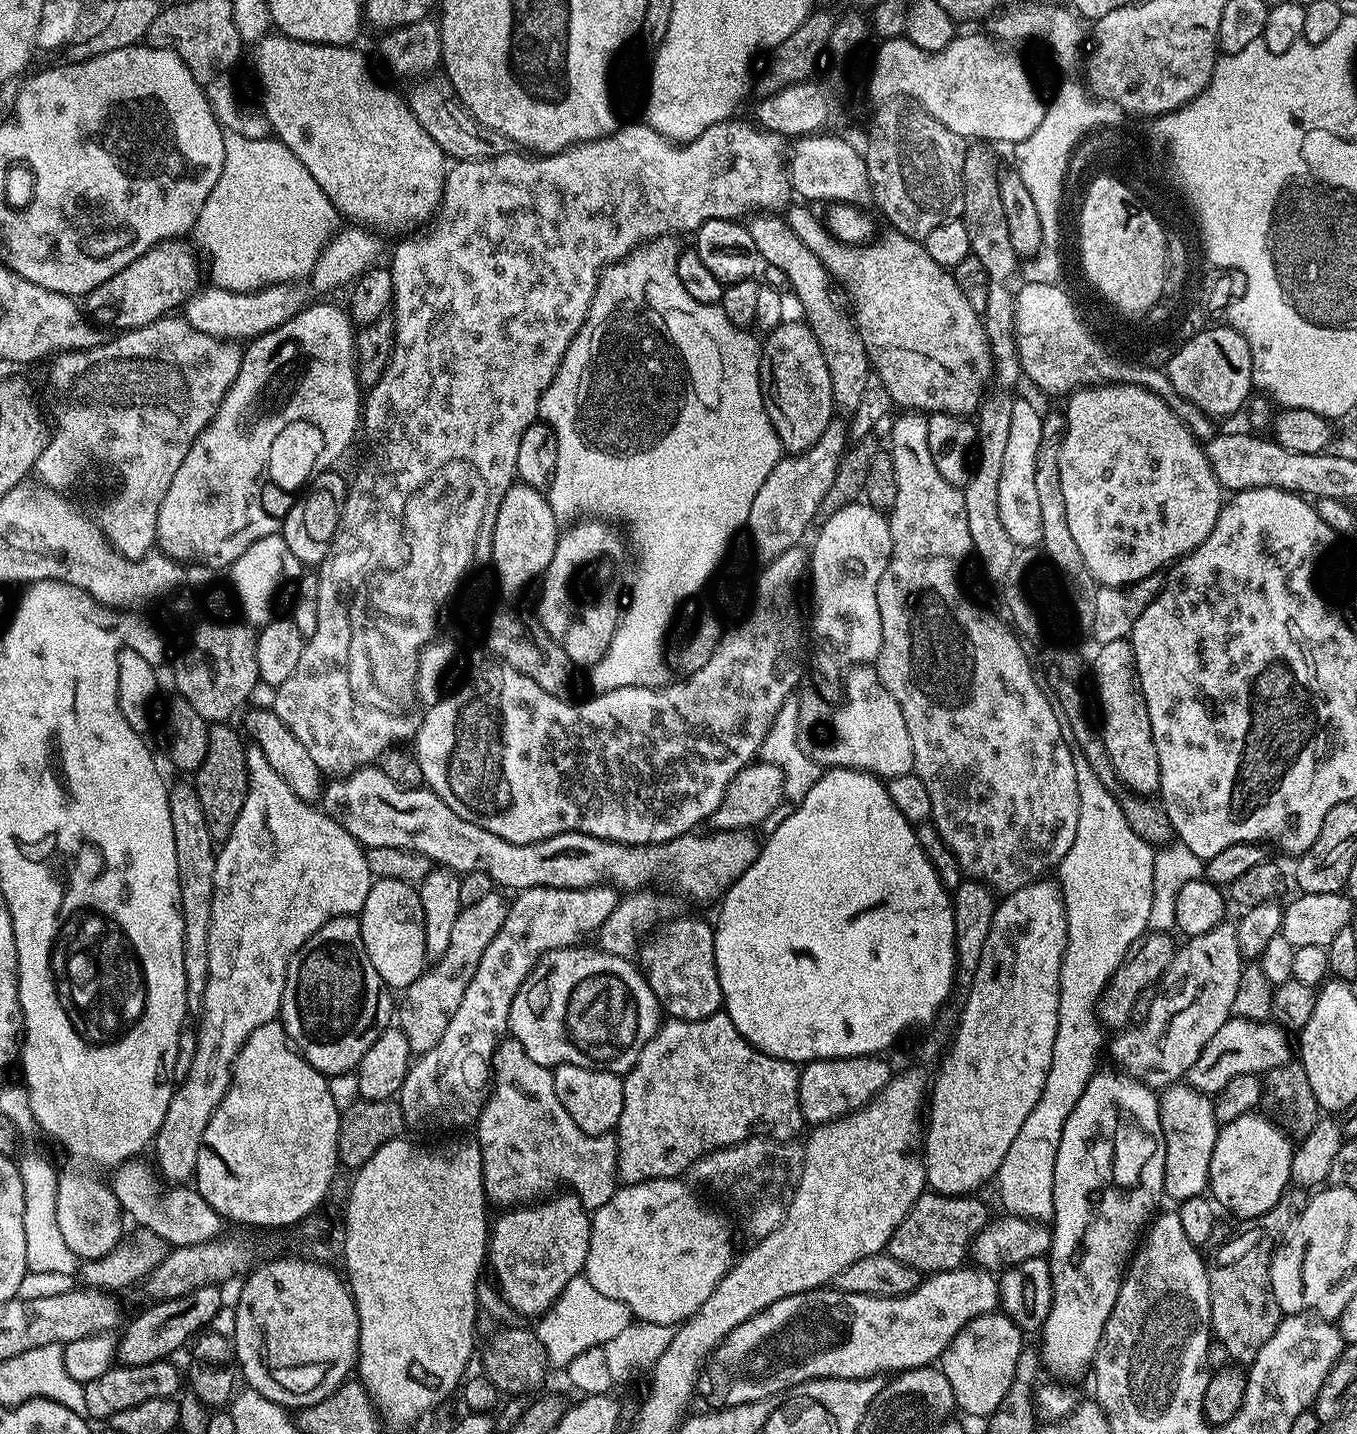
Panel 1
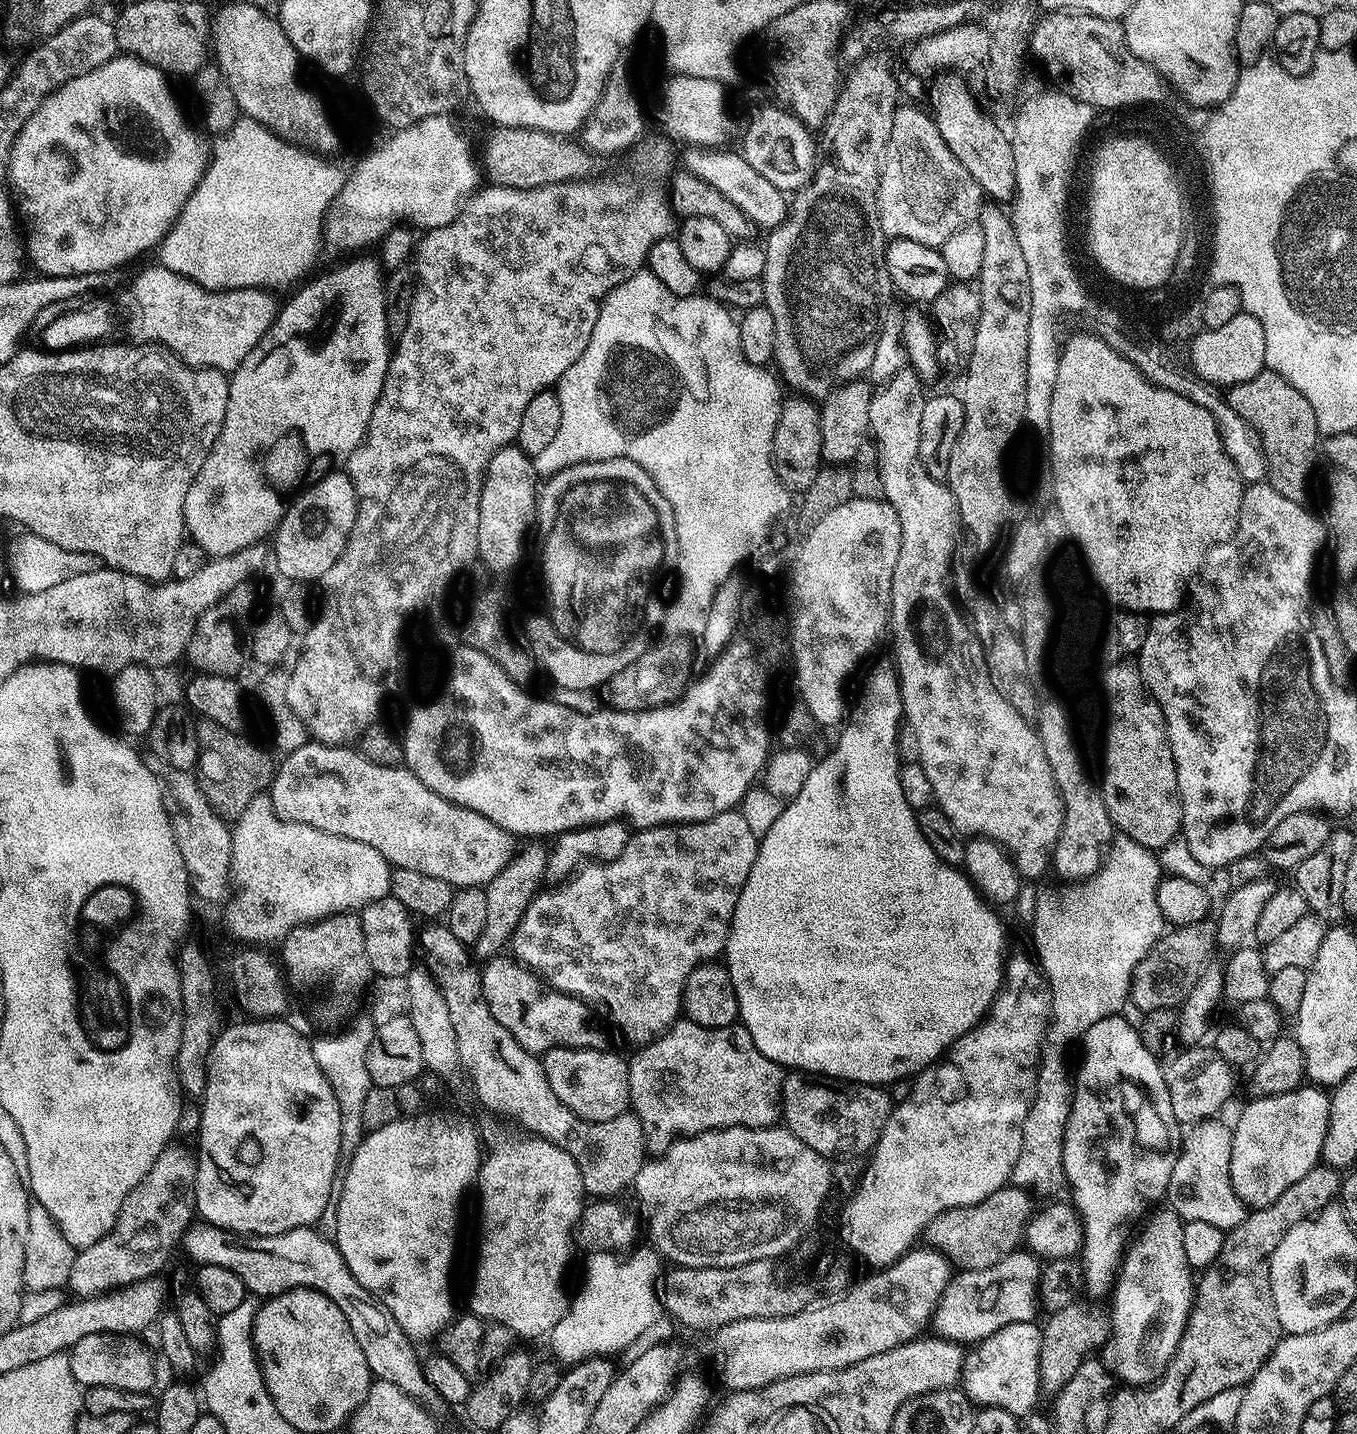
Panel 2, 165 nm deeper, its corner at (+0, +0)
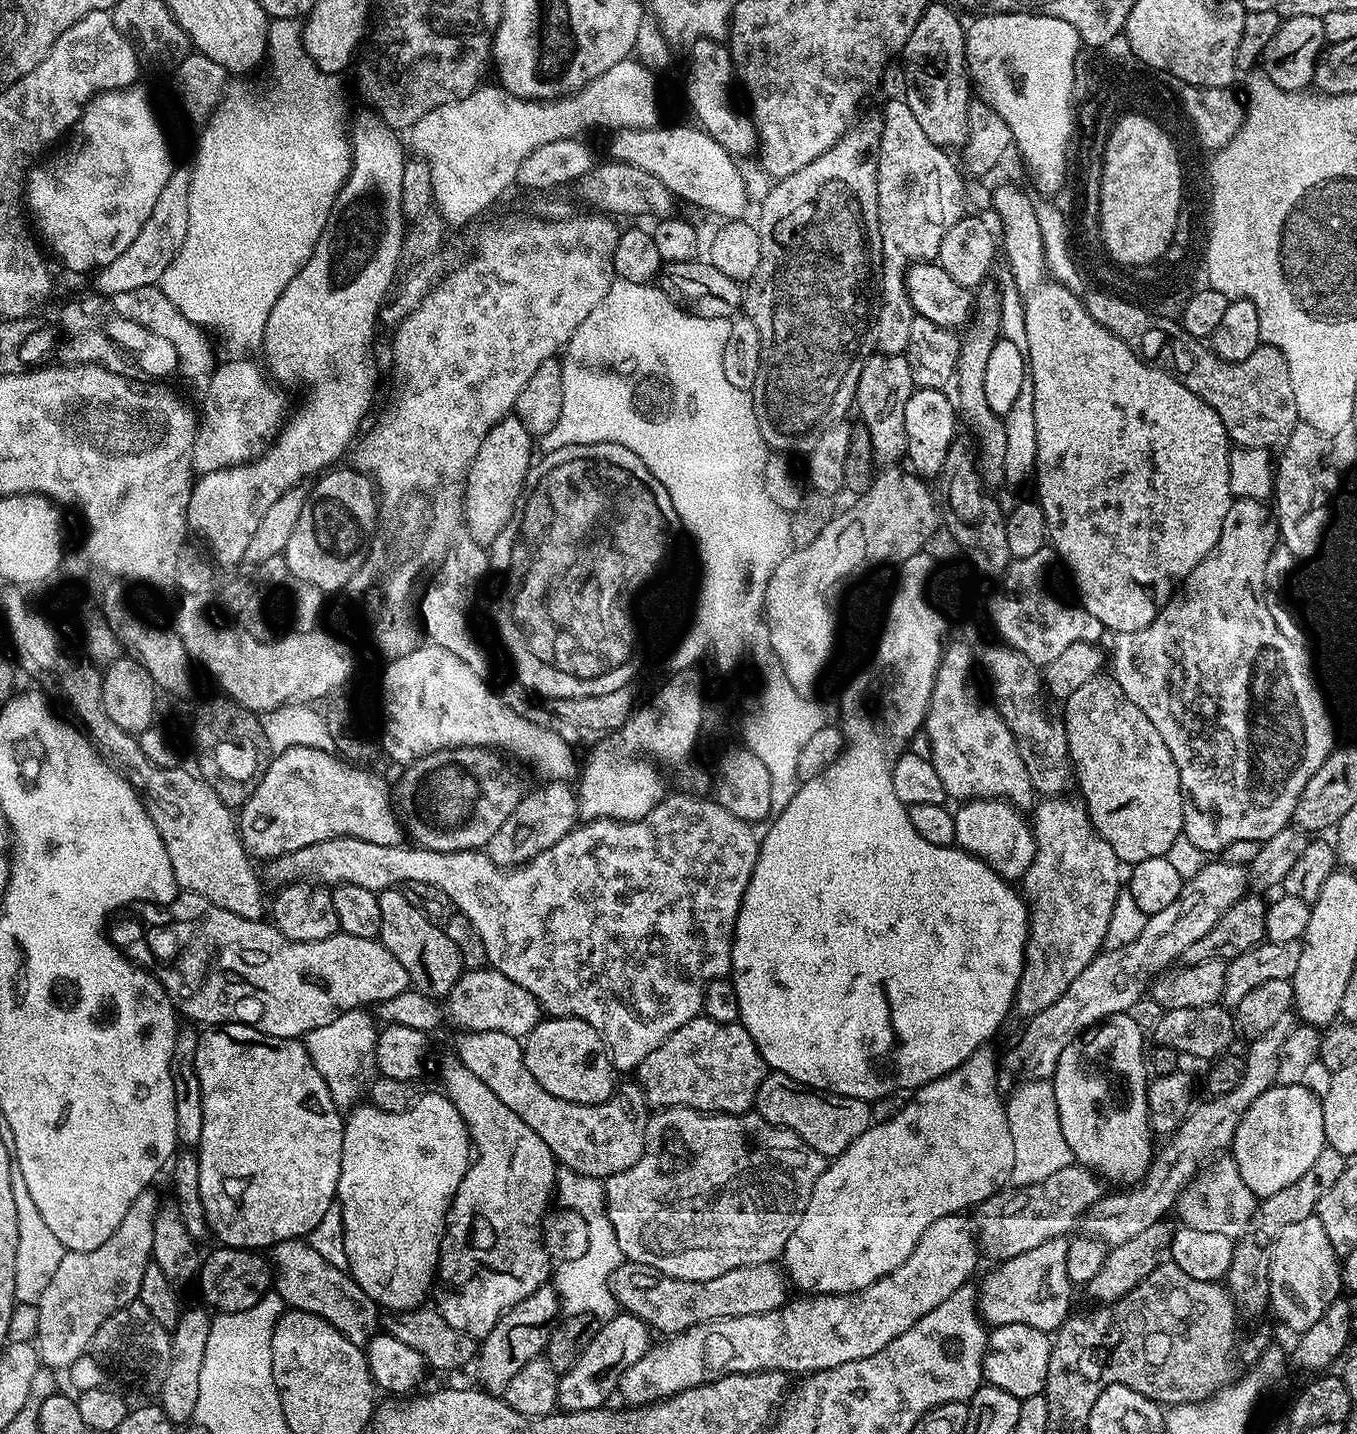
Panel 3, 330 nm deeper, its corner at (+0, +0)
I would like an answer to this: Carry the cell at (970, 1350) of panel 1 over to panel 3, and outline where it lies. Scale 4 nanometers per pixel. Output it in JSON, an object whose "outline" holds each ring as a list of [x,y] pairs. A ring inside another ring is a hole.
{"outline":[[[997,1324],[988,1333],[988,1349],[984,1355],[985,1381],[992,1384],[995,1388],[1006,1390],[1006,1394],[1014,1394],[1019,1400],[1041,1395],[1044,1391],[1044,1383],[1048,1377],[1051,1353],[1052,1340],[1049,1333],[1025,1324]]]}

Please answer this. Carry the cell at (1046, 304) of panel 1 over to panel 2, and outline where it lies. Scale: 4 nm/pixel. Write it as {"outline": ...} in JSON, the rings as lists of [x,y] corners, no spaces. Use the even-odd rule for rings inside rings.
{"outline":[[[1118,338],[1114,340],[1116,351],[1121,352],[1129,362],[1135,366],[1137,370],[1154,386],[1165,388],[1166,390],[1174,390],[1174,394],[1182,394],[1186,398],[1190,398],[1190,402],[1195,402],[1197,406],[1202,406],[1202,410],[1210,410],[1210,414],[1216,423],[1216,429],[1220,435],[1222,446],[1226,450],[1226,454],[1230,454],[1230,458],[1234,462],[1234,466],[1238,466],[1238,474],[1242,477],[1245,485],[1261,483],[1267,477],[1268,471],[1264,462],[1264,452],[1261,451],[1259,443],[1254,439],[1254,433],[1242,417],[1228,405],[1227,399],[1222,395],[1221,389],[1215,384],[1207,384],[1205,380],[1197,378],[1195,375],[1189,374],[1187,371],[1179,372],[1176,368],[1171,368],[1168,364],[1163,364],[1160,360],[1155,360],[1148,353],[1147,347],[1141,346],[1136,340],[1127,340],[1126,338]]]}

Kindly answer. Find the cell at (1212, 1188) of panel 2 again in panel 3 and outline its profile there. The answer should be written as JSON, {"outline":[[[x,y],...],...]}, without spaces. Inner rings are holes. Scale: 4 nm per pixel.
{"outline":[[[1231,1159],[1219,1160],[1205,1167],[1188,1187],[1180,1191],[1174,1212],[1175,1215],[1180,1215],[1179,1223],[1185,1228],[1207,1230],[1214,1234],[1239,1238],[1248,1231],[1255,1217],[1258,1198],[1250,1190],[1250,1186],[1242,1182]]]}

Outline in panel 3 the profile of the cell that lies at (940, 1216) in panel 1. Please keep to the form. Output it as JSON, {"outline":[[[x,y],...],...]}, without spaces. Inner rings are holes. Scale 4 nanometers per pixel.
{"outline":[[[1070,1163],[1062,1170],[1058,1170],[1058,1174],[1050,1174],[1050,1178],[1042,1182],[1025,1184],[1012,1190],[1016,1192],[1004,1190],[988,1200],[983,1200],[974,1212],[976,1215],[976,1220],[974,1216],[974,1235],[978,1241],[979,1251],[983,1255],[985,1252],[992,1262],[1003,1262],[1018,1254],[1026,1254],[1026,1250],[1035,1250],[1036,1247],[1042,1246],[1042,1242],[1067,1237],[1073,1231],[1071,1228],[1075,1224],[1077,1227],[1083,1221],[1084,1215],[1102,1199],[1099,1183],[1101,1184],[1101,1181],[1092,1169]]]}

